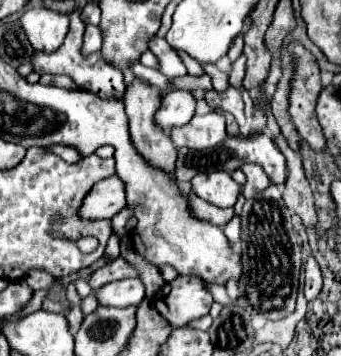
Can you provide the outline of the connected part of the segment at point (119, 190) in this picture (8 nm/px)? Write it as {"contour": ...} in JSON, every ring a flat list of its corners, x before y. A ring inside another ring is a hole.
{"contour":[[113,175,93,185,93,189,83,199,83,205,79,207,79,217,87,221,113,219,113,215,117,215,125,205,127,201,123,181]]}

